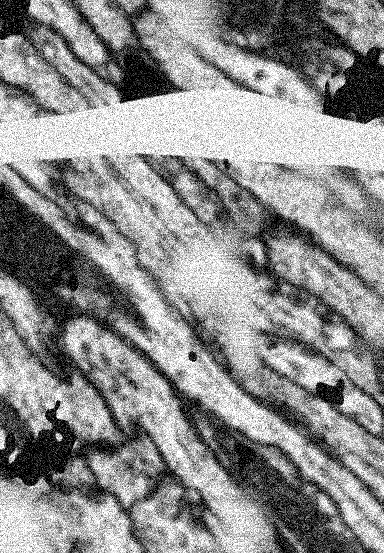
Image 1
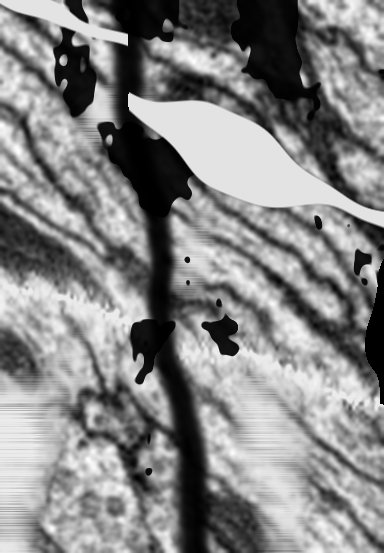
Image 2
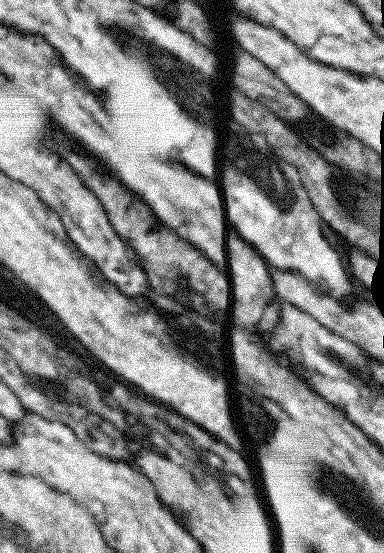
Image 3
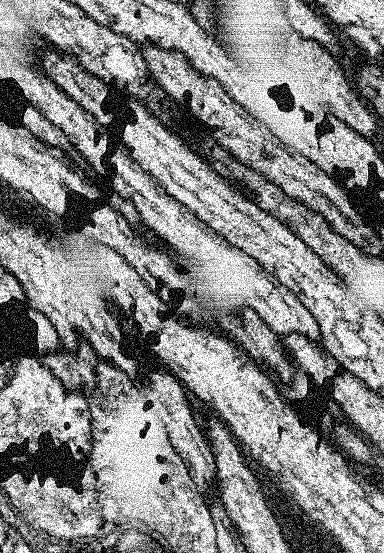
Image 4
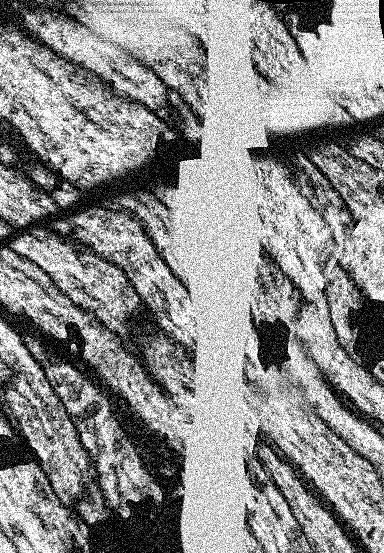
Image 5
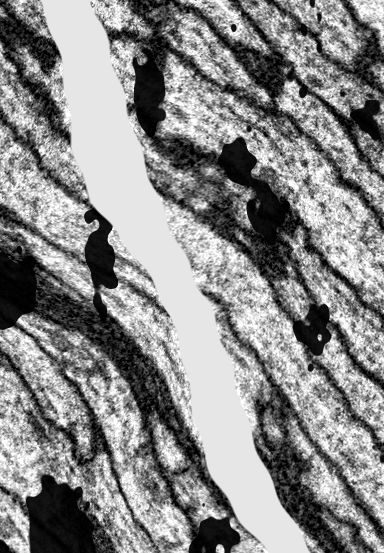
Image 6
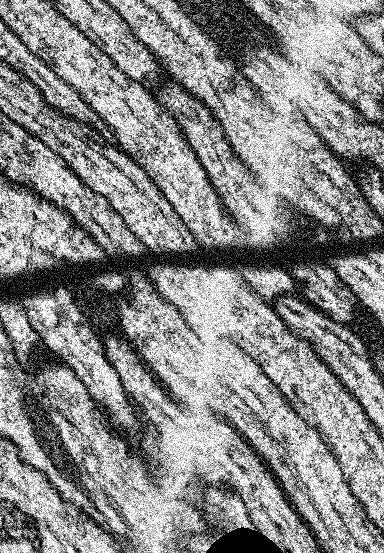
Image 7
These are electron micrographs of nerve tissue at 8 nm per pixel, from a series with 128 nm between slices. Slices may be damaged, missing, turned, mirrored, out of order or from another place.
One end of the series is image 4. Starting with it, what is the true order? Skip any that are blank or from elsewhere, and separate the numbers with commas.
4, 2, 1, 7, 6, 5, 3

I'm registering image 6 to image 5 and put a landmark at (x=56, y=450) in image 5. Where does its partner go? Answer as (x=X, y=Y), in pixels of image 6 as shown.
(x=88, y=444)

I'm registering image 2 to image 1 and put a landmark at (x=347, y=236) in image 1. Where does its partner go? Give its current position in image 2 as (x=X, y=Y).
(x=317, y=250)

